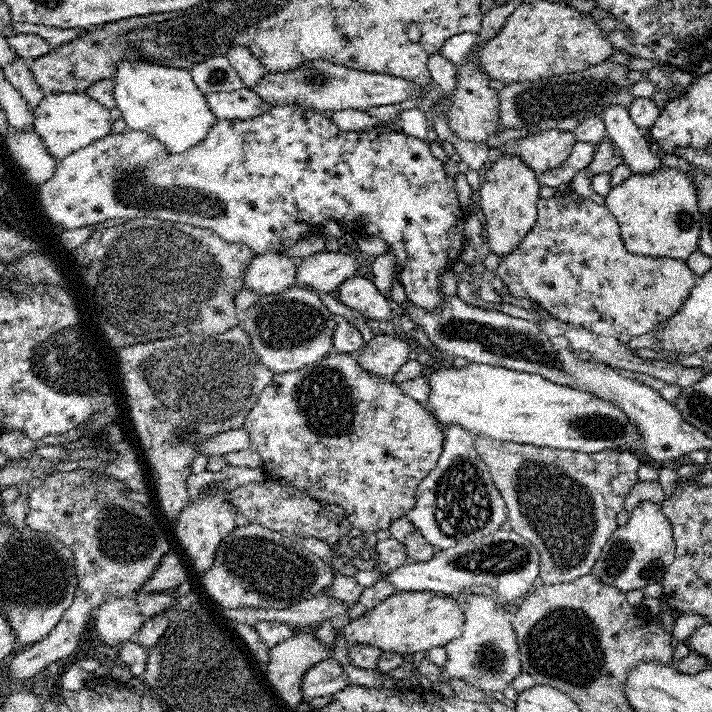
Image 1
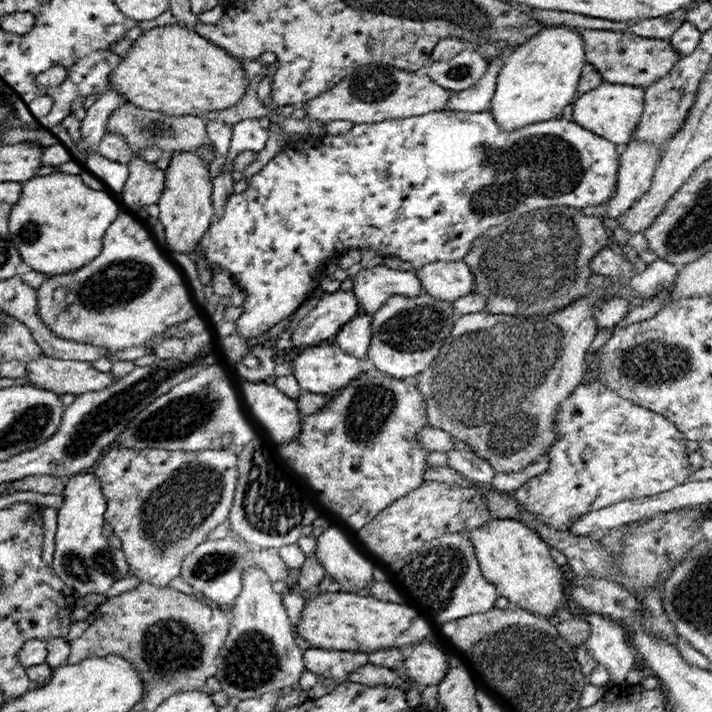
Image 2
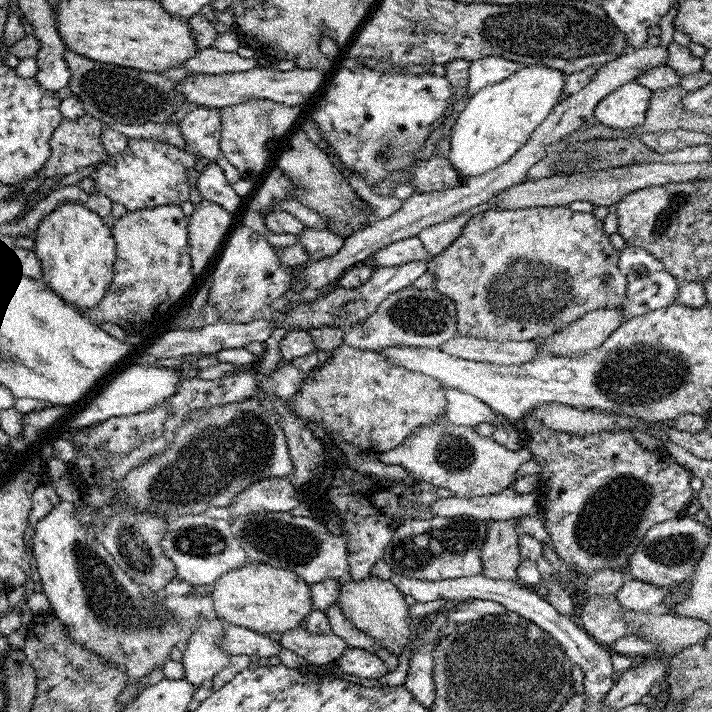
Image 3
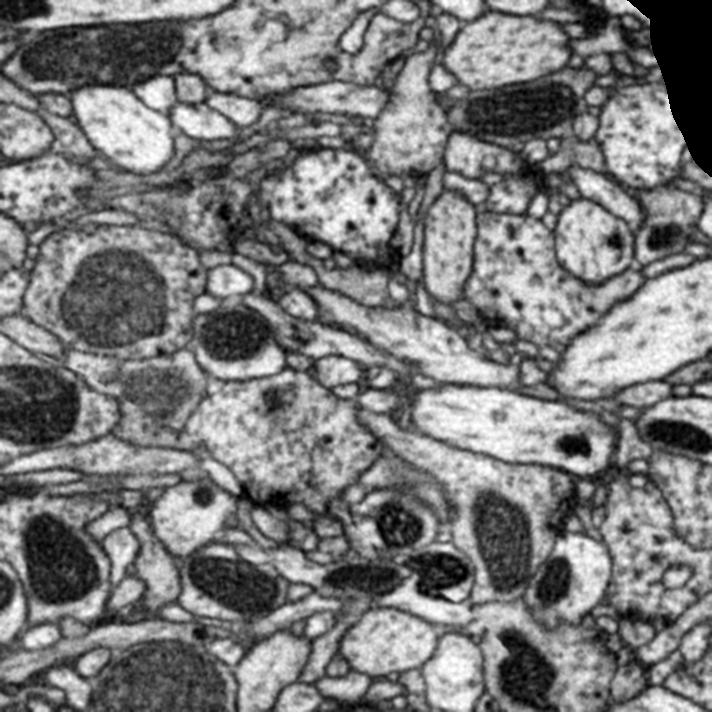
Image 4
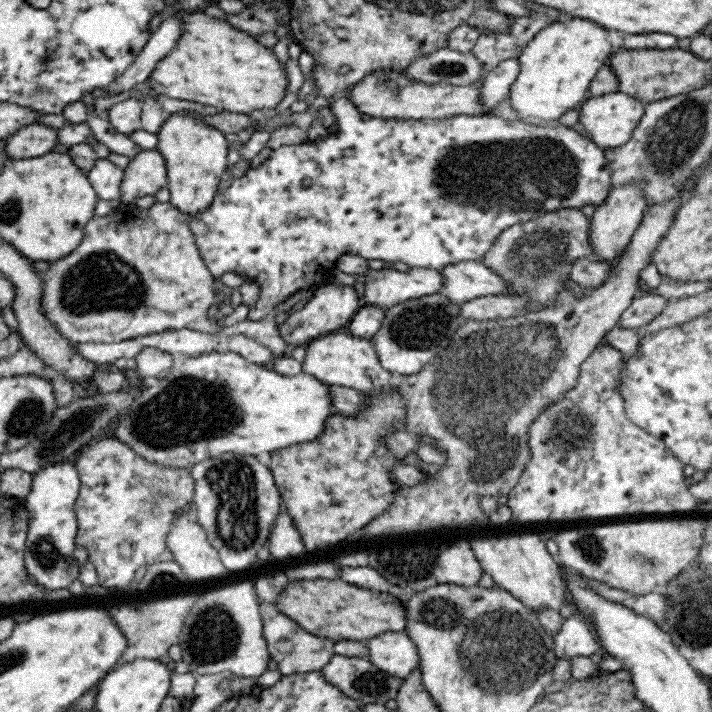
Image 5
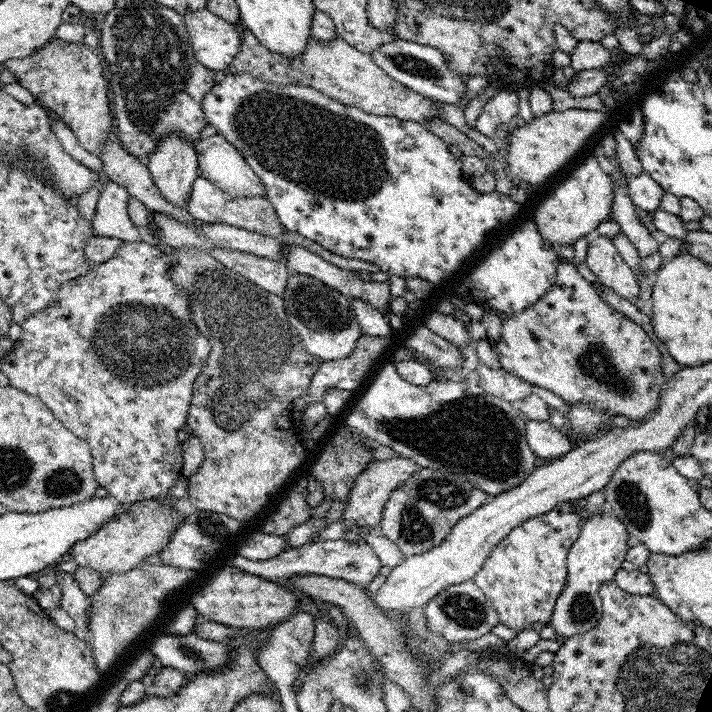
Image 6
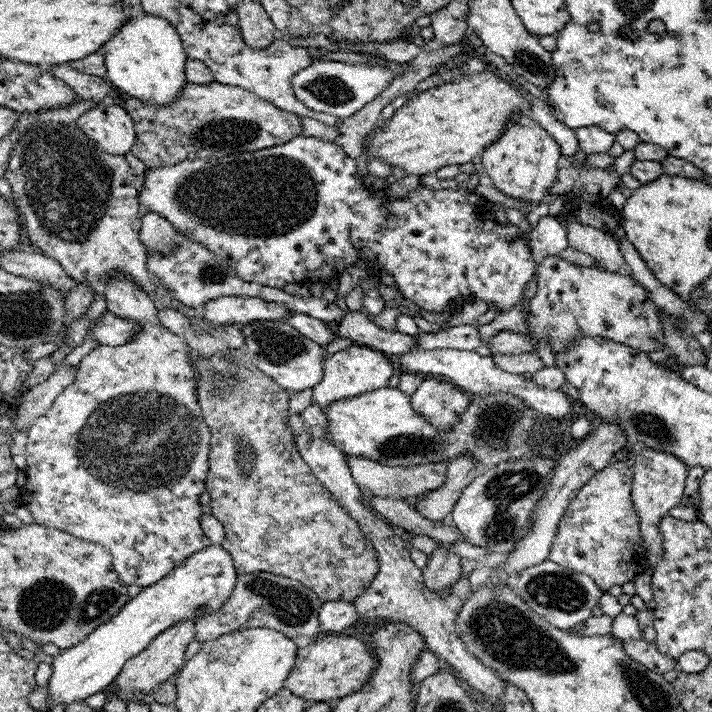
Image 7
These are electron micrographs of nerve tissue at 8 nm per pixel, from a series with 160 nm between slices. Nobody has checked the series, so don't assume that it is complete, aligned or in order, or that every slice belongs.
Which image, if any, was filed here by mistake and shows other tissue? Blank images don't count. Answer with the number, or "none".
none

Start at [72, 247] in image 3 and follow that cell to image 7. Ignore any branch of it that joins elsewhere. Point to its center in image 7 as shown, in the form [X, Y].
[683, 227]

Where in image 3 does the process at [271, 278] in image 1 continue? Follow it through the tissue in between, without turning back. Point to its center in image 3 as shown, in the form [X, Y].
[406, 249]

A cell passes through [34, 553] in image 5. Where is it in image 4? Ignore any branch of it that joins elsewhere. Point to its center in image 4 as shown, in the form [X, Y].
[572, 582]

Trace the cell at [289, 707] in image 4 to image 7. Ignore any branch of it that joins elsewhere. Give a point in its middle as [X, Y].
[287, 708]

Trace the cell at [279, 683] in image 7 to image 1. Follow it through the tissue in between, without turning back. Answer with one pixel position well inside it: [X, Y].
[230, 665]

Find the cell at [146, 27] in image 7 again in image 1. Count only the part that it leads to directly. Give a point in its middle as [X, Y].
[164, 100]

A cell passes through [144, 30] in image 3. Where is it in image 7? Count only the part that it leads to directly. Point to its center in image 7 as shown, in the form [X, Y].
[450, 126]

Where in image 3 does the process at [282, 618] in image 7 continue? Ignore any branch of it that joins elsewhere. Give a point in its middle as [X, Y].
[439, 548]

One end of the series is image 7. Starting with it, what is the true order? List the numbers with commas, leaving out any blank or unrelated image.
7, 6, 5, 2, 1, 4, 3

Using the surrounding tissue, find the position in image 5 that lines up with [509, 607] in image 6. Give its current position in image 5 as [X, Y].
[115, 563]

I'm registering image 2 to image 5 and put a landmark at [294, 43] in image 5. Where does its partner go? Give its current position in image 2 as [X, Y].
[279, 56]

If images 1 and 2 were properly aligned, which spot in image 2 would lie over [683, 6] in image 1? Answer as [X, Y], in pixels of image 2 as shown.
[12, 34]

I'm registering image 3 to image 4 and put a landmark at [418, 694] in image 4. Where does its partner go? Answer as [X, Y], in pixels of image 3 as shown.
[244, 659]

